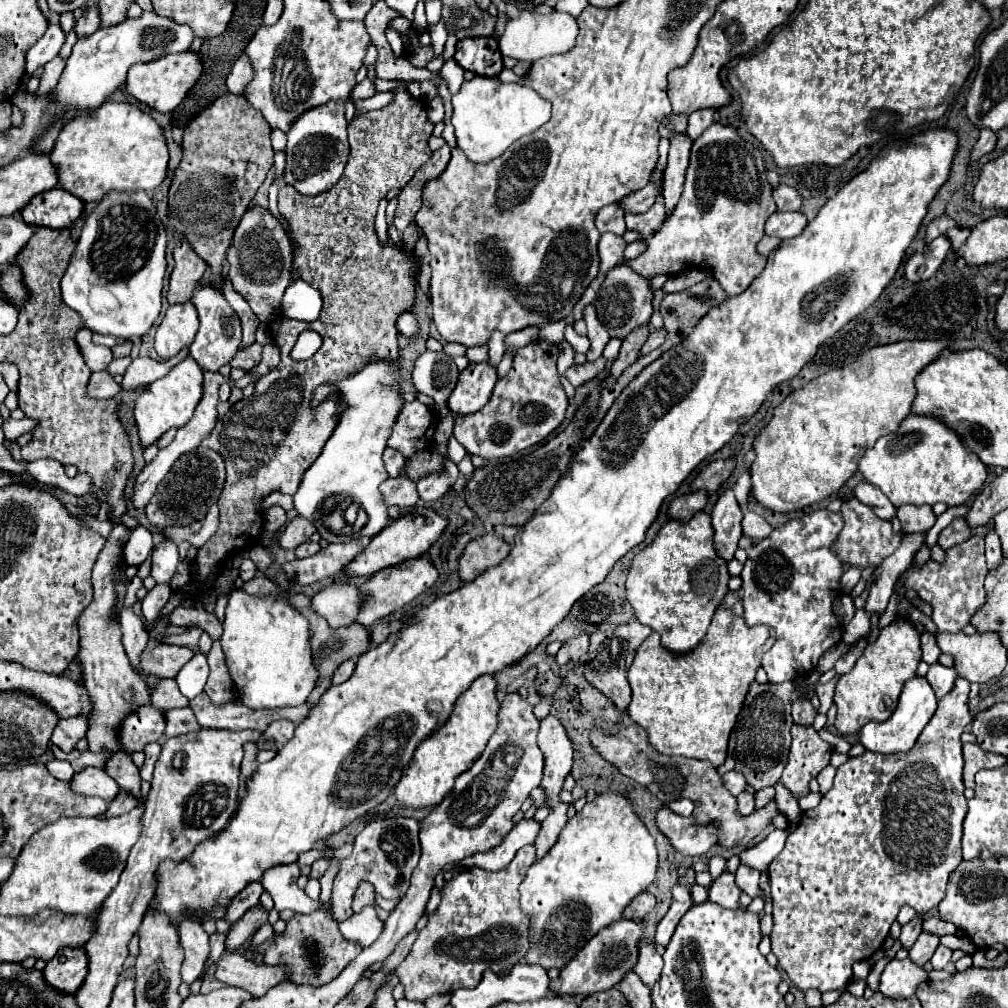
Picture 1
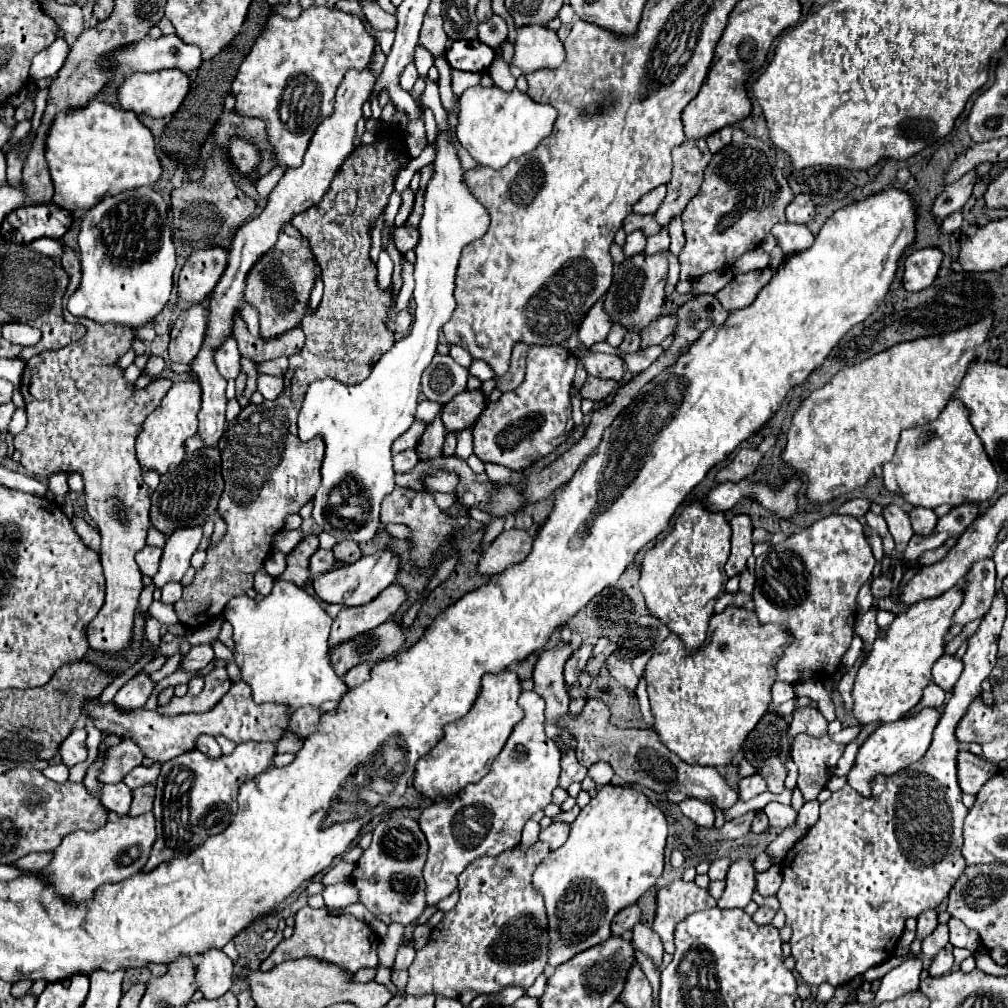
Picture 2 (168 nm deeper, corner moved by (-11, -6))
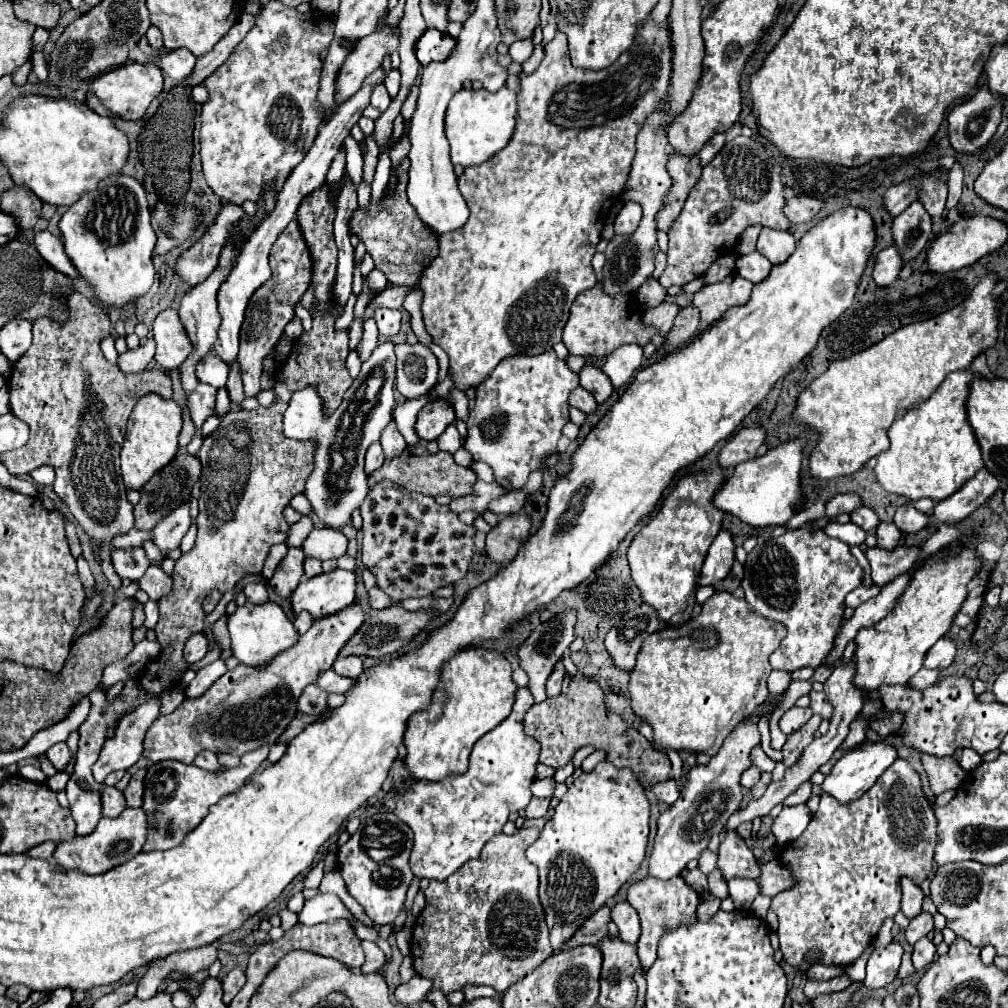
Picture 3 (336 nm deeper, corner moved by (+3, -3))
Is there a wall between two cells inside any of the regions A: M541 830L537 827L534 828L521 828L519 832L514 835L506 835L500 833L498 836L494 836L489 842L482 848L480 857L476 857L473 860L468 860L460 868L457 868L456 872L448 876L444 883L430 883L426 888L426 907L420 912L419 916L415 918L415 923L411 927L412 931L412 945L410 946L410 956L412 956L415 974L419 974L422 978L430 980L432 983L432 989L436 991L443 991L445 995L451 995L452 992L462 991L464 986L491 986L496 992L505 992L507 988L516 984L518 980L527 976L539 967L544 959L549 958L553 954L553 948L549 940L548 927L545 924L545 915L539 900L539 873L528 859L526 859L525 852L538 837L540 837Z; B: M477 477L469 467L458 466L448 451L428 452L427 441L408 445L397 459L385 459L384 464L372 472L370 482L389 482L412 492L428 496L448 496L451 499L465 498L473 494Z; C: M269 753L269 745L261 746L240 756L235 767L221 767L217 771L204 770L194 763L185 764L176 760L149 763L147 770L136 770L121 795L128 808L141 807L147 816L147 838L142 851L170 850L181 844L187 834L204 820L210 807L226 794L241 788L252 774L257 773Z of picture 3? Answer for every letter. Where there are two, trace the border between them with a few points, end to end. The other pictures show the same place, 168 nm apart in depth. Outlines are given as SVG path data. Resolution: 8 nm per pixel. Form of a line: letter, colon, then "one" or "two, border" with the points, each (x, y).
A: one
B: one
C: two, border (146, 770), (143, 777), (141, 807)

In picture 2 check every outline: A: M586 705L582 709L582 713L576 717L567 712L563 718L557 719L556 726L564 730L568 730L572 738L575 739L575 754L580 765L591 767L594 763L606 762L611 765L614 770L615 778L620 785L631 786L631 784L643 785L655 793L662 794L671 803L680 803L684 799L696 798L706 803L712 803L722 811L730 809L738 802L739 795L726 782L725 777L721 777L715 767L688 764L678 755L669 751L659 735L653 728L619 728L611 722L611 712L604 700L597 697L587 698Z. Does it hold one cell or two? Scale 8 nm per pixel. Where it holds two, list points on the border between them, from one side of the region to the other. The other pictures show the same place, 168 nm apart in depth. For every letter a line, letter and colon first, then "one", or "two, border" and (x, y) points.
A: one

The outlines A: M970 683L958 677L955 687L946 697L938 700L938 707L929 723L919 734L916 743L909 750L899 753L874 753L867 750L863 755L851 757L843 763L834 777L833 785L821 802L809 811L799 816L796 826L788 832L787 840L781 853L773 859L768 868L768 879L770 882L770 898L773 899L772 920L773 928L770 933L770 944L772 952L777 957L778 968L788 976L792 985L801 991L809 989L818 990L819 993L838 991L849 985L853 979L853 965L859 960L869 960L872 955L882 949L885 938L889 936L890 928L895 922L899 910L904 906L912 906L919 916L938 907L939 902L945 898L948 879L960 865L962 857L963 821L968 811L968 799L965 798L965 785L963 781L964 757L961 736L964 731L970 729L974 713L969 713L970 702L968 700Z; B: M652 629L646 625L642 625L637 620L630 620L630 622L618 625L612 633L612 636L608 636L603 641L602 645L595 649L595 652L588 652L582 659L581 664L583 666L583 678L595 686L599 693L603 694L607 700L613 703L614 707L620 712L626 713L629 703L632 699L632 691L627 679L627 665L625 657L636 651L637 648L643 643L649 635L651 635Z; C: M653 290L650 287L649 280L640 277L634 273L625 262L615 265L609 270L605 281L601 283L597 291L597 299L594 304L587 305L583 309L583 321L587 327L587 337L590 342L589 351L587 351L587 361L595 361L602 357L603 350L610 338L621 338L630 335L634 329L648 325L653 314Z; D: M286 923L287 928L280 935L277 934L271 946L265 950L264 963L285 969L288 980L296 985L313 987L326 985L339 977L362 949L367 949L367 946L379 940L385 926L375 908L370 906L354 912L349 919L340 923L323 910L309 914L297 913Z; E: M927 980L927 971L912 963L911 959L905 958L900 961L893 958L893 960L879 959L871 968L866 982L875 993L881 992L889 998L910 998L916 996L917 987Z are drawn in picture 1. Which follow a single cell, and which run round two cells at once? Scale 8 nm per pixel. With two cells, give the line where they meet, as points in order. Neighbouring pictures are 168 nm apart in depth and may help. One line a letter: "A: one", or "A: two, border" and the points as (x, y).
A: one
B: one
C: two, border (594, 304), (596, 316), (610, 337)
D: two, border (338, 923), (339, 931), (348, 940), (357, 943), (362, 948)
E: two, border (890, 960), (880, 973), (878, 987), (880, 991)

